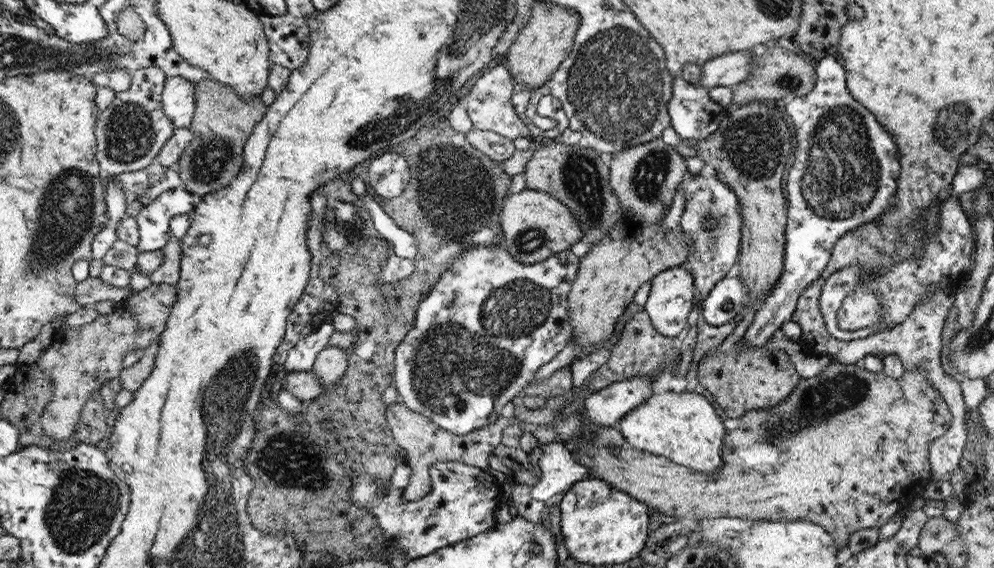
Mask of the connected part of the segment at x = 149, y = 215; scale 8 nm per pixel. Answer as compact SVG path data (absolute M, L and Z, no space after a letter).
M183 188L162 192L156 200L142 206L135 216L139 241L135 246L142 258L160 250L172 237L169 224L173 216L193 211L194 196Z

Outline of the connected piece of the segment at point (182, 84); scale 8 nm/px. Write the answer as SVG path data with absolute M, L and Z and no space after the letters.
M173 76L165 81L163 106L166 118L174 123L174 128L191 126L195 112L195 84L190 79Z

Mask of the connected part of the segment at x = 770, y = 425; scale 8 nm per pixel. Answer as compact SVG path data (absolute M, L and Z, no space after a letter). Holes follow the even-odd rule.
M840 362L828 365L823 372L814 378L801 379L793 394L786 400L779 402L776 406L750 410L740 417L738 428L726 434L725 445L730 446L725 456L724 464L712 474L704 474L695 471L692 467L682 466L672 462L670 459L652 455L646 450L640 450L636 447L622 445L621 447L604 446L598 442L581 442L579 446L572 445L571 455L576 462L589 468L588 478L604 479L610 483L610 486L625 491L626 494L633 496L642 502L647 502L652 508L662 510L664 514L672 514L675 517L691 520L693 523L705 518L740 518L740 519L760 519L760 520L796 520L804 519L817 523L834 535L834 540L838 543L839 549L847 547L848 538L857 530L863 528L880 528L890 519L895 518L900 512L906 511L906 506L910 505L916 498L921 496L925 486L931 482L931 462L929 461L929 448L931 442L940 438L952 424L952 411L950 407L940 398L940 394L935 391L937 388L931 383L924 371L904 371L902 376L897 379L890 375L875 373L866 370L860 364L845 365ZM758 448L762 452L764 448L764 460L766 464L766 486L764 486L764 476L762 476L762 466L764 462L754 462L752 464L752 454L746 454L748 450Z

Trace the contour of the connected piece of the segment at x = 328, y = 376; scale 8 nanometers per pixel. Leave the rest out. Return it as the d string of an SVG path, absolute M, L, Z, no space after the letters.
M328 346L322 349L313 364L312 372L323 382L323 392L336 390L337 382L349 368L349 352L346 349Z

